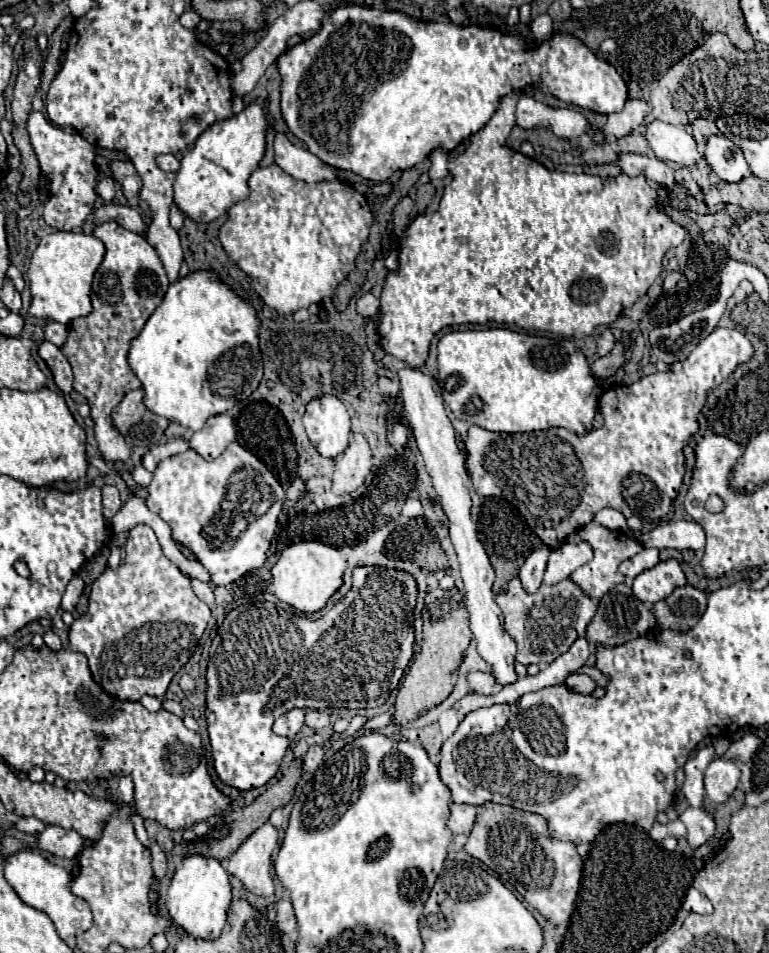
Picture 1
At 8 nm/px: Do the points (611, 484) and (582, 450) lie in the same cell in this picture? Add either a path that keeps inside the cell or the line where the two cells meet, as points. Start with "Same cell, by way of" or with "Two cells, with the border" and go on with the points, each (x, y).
Same cell, by way of (597, 466)

